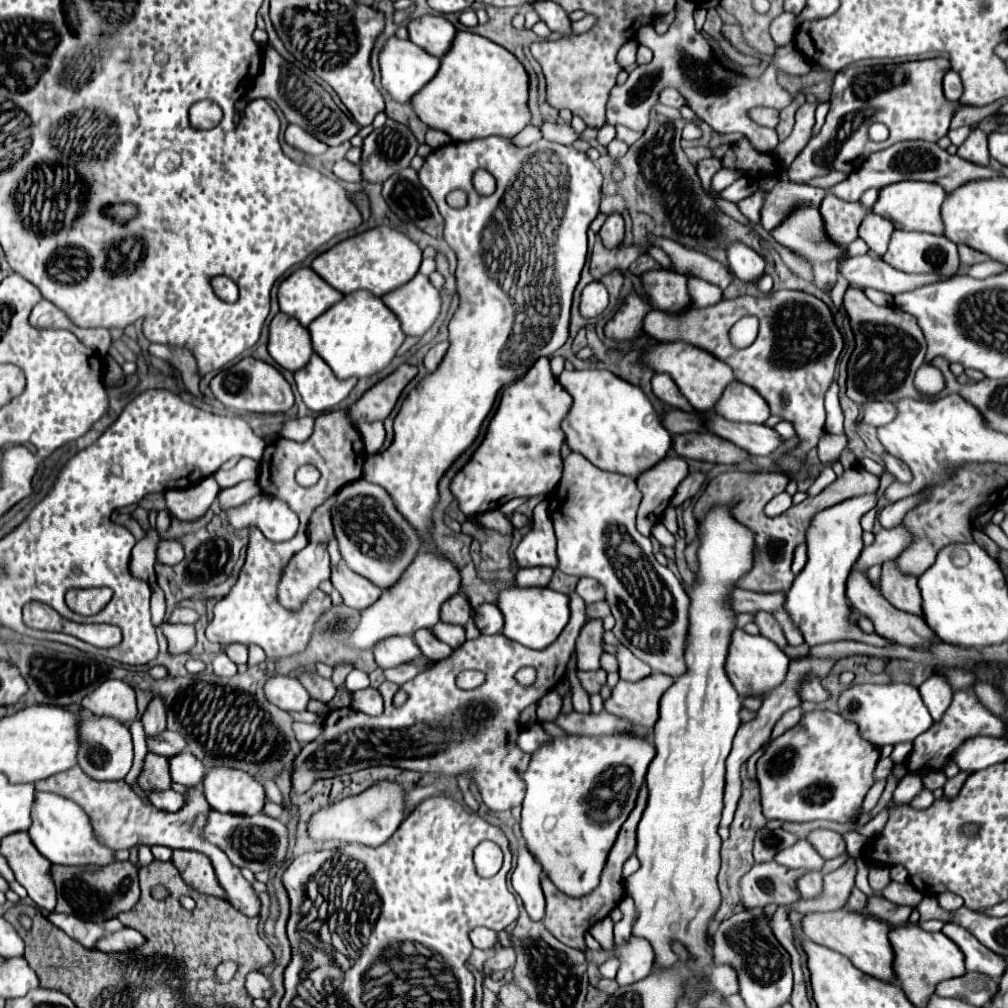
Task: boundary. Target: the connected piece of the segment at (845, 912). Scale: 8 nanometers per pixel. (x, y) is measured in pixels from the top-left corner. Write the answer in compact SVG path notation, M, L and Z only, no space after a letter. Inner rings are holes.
M835 909L827 913L807 913L801 919L803 935L819 945L825 945L829 949L839 951L845 955L857 969L861 969L867 975L873 975L881 981L895 981L893 975L893 949L889 943L889 925L883 921L877 921L875 917L867 913L855 913L849 909Z

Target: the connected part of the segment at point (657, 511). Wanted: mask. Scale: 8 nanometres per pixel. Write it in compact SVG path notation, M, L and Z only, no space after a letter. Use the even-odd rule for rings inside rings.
M665 457L661 463L657 463L657 467L651 467L637 479L637 487L643 493L637 517L637 529L641 535L651 535L651 527L661 521L665 507L687 473L689 469L683 457Z

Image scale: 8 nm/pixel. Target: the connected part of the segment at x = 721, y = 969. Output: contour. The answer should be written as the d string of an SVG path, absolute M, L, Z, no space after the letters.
M715 965L715 969L711 969L707 981L715 991L719 991L725 997L729 997L729 995L739 991L737 971L731 965Z

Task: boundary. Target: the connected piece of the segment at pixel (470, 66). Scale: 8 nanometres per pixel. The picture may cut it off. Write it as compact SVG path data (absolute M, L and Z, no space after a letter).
M457 31L449 51L441 57L441 67L437 75L427 83L411 101L413 111L417 117L431 129L438 129L449 133L453 141L465 142L473 139L483 139L489 135L499 137L515 137L523 127L529 125L529 109L527 109L527 93L529 93L529 77L523 65L517 61L515 55L511 55L501 45L475 35L471 31Z

